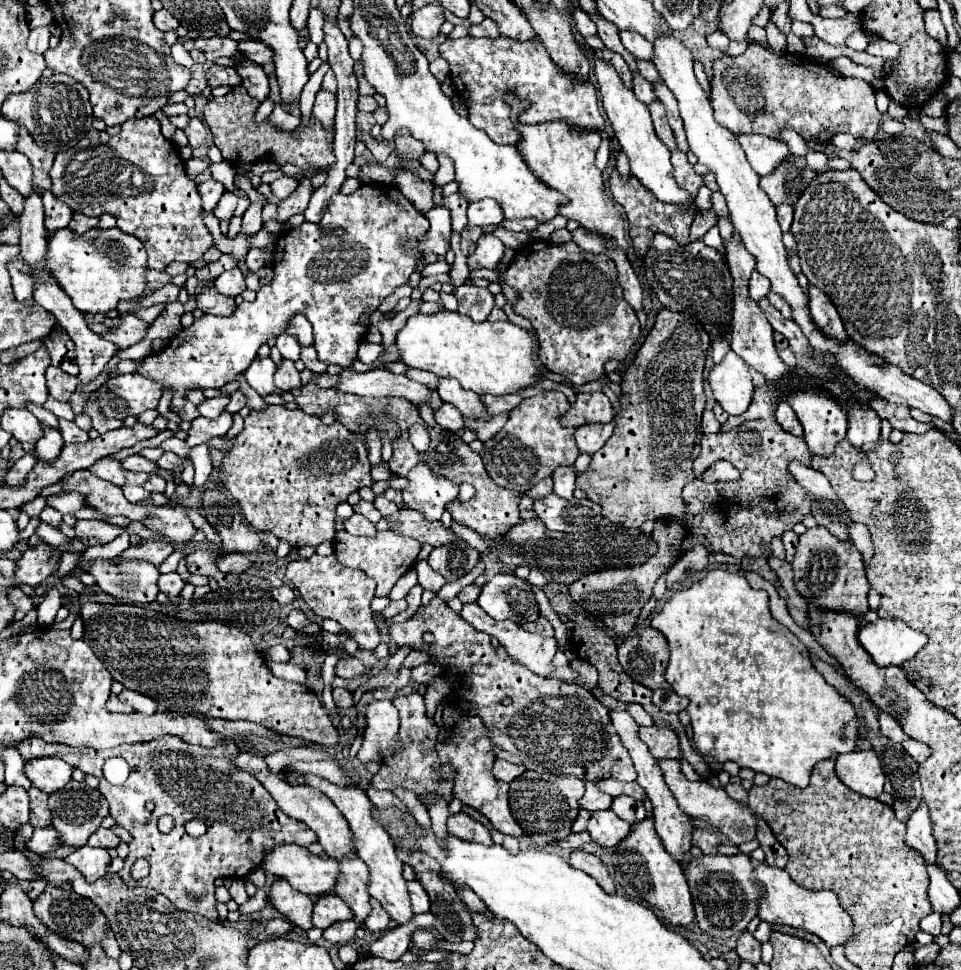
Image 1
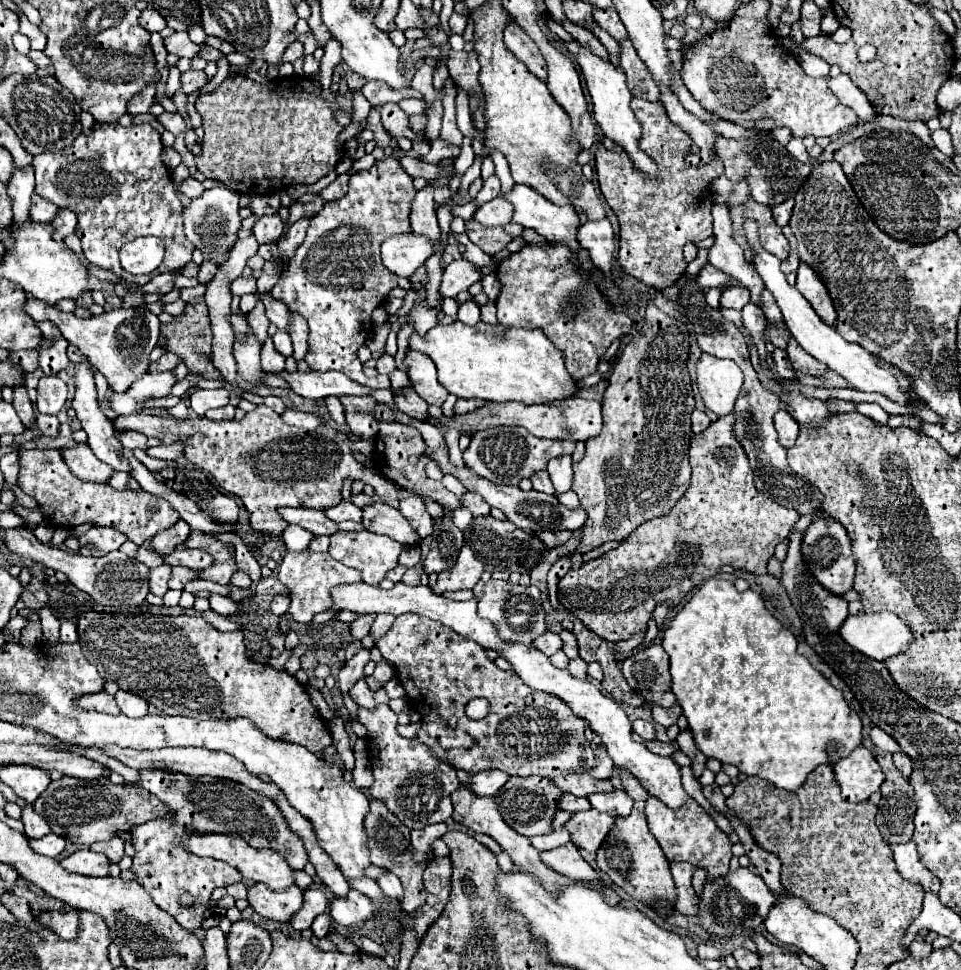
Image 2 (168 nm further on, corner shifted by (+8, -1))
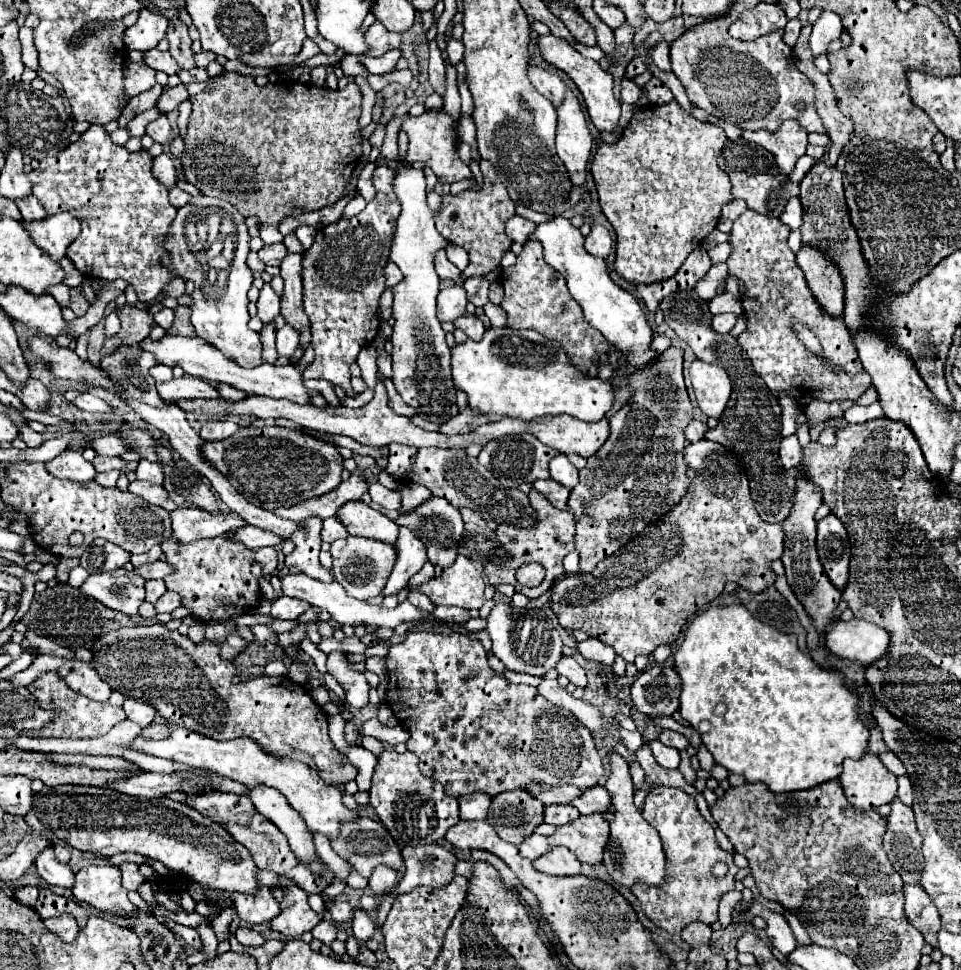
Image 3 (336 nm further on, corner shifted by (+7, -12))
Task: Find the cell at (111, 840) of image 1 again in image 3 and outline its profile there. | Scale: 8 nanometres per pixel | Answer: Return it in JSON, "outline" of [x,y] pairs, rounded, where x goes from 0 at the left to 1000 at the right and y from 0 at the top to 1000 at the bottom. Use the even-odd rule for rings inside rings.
{"outline":[[[129,889],[129,891],[125,891],[123,895],[125,895],[125,899],[127,899],[127,911],[131,913],[131,918],[144,920],[144,915],[152,909],[152,905],[146,901],[146,897],[144,897],[142,891]]]}

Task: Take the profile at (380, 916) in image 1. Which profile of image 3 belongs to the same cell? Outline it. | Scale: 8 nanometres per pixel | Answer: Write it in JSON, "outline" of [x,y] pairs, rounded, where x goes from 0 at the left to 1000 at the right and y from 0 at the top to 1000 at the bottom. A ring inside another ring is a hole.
{"outline":[[[341,928],[337,934],[339,934],[339,938],[343,940],[343,944],[345,944],[345,948],[350,953],[362,951],[368,944],[368,936],[362,930],[345,930],[345,928]]]}

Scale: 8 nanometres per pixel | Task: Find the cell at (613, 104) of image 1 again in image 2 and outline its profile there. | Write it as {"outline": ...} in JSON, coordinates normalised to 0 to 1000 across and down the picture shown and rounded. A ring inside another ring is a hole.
{"outline":[[[594,42],[594,44],[588,44],[588,48],[592,51],[592,55],[600,61],[607,77],[609,77],[609,84],[611,84],[611,92],[613,92],[613,98],[617,102],[617,121],[621,125],[621,129],[625,131],[625,135],[630,137],[630,141],[638,143],[644,152],[650,154],[650,158],[655,160],[655,164],[659,166],[661,174],[665,174],[669,180],[673,182],[682,182],[684,180],[684,168],[671,158],[665,154],[665,143],[667,143],[667,129],[665,125],[661,123],[655,106],[659,102],[659,98],[655,96],[652,92],[652,86],[650,86],[650,75],[648,73],[642,73],[642,69],[638,69],[636,65],[623,61],[621,57],[617,57],[613,51],[605,48],[600,42]]]}

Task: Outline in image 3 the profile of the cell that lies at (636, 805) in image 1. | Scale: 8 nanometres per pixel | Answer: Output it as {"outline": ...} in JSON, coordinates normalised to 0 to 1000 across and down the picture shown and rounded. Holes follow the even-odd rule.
{"outline":[[[620,808],[616,812],[606,814],[606,819],[601,823],[595,825],[595,831],[601,833],[604,839],[618,839],[618,837],[631,837],[635,833],[635,819],[629,810]]]}

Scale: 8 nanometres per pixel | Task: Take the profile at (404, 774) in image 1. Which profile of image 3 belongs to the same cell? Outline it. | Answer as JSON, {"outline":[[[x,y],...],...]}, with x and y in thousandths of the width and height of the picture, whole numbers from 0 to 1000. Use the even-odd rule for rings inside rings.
{"outline":[[[400,773],[393,779],[393,790],[387,800],[385,831],[391,835],[395,847],[402,852],[410,868],[420,872],[443,872],[464,862],[466,854],[477,849],[477,827],[464,821],[460,810],[447,806],[435,794],[435,779],[429,775],[412,777]]]}

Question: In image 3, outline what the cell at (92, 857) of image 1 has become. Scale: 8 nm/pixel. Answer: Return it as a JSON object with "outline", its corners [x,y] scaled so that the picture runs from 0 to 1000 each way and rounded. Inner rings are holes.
{"outline":[[[104,891],[89,893],[79,901],[77,926],[102,936],[108,942],[125,944],[139,940],[139,932],[133,928],[133,918],[127,913],[127,901],[121,893]]]}

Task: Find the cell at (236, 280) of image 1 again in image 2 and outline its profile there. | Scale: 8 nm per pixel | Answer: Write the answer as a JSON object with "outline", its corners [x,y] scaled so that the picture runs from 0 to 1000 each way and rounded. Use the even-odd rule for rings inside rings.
{"outline":[[[249,286],[240,294],[240,304],[245,304],[245,306],[251,306],[255,302],[265,302],[265,300],[267,298],[265,298],[265,288],[263,286]]]}

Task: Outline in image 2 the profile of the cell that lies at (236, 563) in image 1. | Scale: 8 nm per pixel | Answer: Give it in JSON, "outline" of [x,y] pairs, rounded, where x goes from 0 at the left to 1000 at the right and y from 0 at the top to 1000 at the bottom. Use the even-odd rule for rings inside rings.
{"outline":[[[182,566],[180,572],[172,574],[174,582],[190,582],[197,587],[215,587],[222,582],[222,574],[213,572],[211,566]]]}

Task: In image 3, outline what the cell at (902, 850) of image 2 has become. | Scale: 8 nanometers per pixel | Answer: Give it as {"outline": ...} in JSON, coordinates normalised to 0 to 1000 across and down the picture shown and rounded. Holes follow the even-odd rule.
{"outline":[[[957,911],[941,913],[941,924],[943,924],[941,942],[943,942],[945,951],[959,961],[961,969],[970,977],[976,977],[974,963],[978,961],[980,953],[978,953],[976,938],[972,938],[972,932],[968,930],[968,924],[961,922],[961,918],[959,918]]]}

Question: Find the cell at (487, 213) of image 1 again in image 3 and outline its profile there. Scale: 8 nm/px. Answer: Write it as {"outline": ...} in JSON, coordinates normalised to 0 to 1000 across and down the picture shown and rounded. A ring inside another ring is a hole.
{"outline":[[[535,223],[535,225],[531,225],[531,229],[527,229],[529,245],[539,249],[539,252],[545,252],[556,237],[558,237],[558,231],[547,227],[547,225],[543,225],[543,223]]]}

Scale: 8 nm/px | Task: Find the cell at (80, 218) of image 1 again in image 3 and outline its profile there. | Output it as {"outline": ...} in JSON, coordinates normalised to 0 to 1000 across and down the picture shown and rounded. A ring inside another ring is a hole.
{"outline":[[[69,219],[48,223],[40,229],[23,227],[23,231],[35,245],[35,252],[48,258],[56,268],[62,268],[73,249],[77,249],[77,245],[83,241],[83,229]]]}

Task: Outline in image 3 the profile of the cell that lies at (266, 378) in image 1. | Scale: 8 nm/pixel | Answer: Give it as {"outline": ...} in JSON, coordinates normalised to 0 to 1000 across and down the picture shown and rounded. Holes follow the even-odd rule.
{"outline":[[[202,202],[194,212],[185,214],[169,254],[173,264],[166,266],[166,272],[183,287],[202,291],[204,299],[198,303],[198,332],[204,346],[225,357],[246,375],[273,375],[271,346],[258,338],[260,324],[256,320],[256,301],[260,299],[264,287],[256,272],[260,241],[254,231],[254,223],[229,204]]]}

